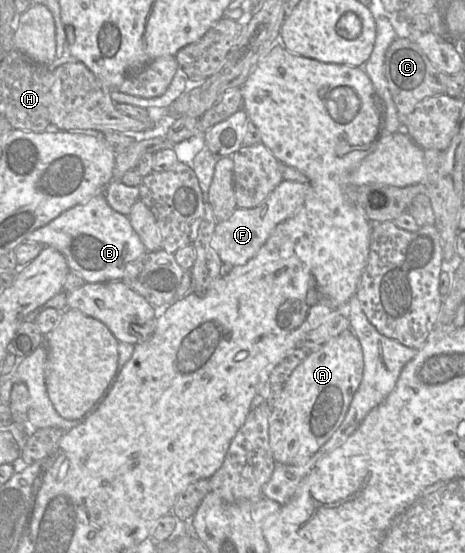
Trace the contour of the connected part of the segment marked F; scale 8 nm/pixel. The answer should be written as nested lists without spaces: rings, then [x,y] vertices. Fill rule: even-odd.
[[[283,179],[260,205],[254,208],[237,208],[229,219],[217,222],[211,246],[222,263],[232,266],[246,264],[258,253],[276,226],[293,216],[303,206],[309,191],[308,183]]]

